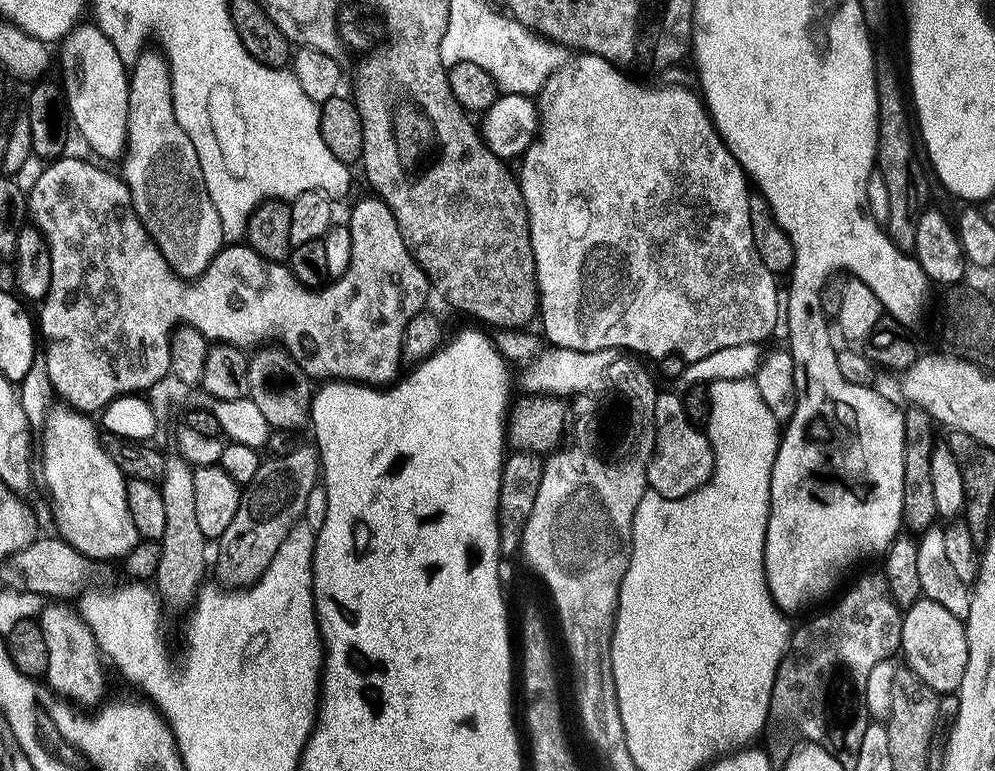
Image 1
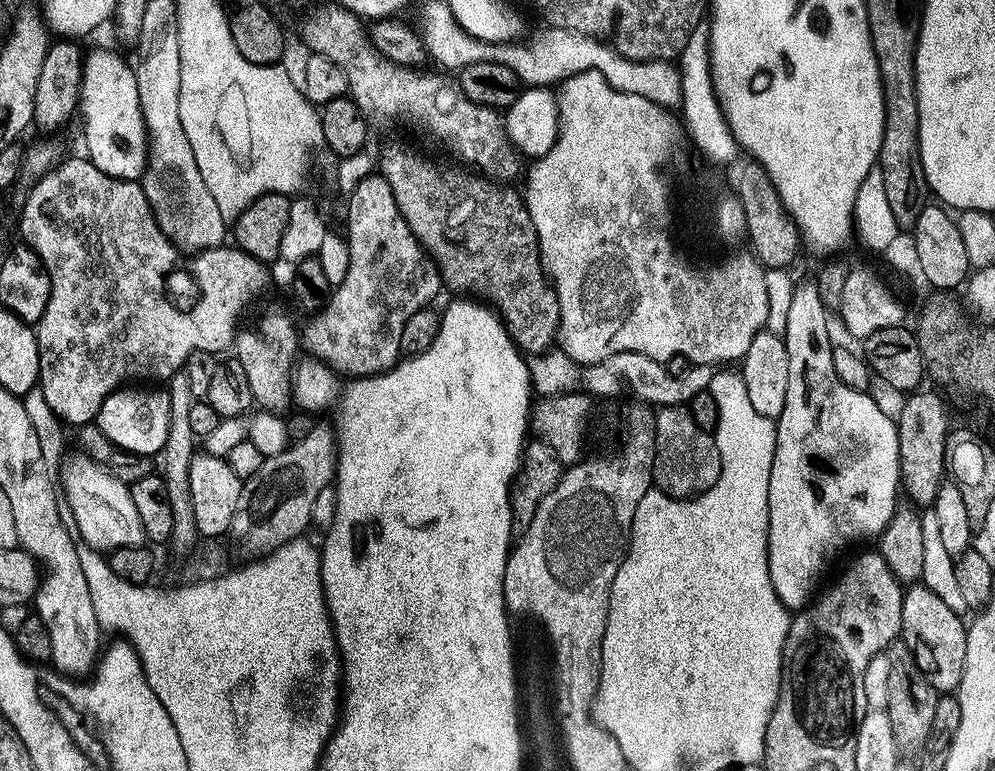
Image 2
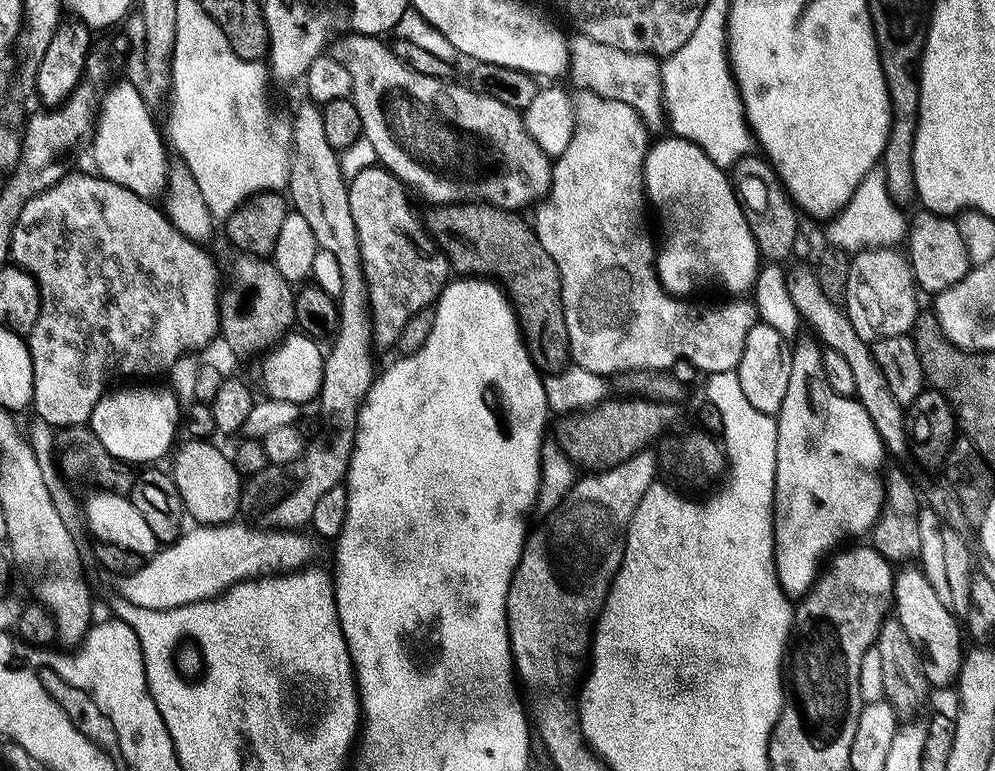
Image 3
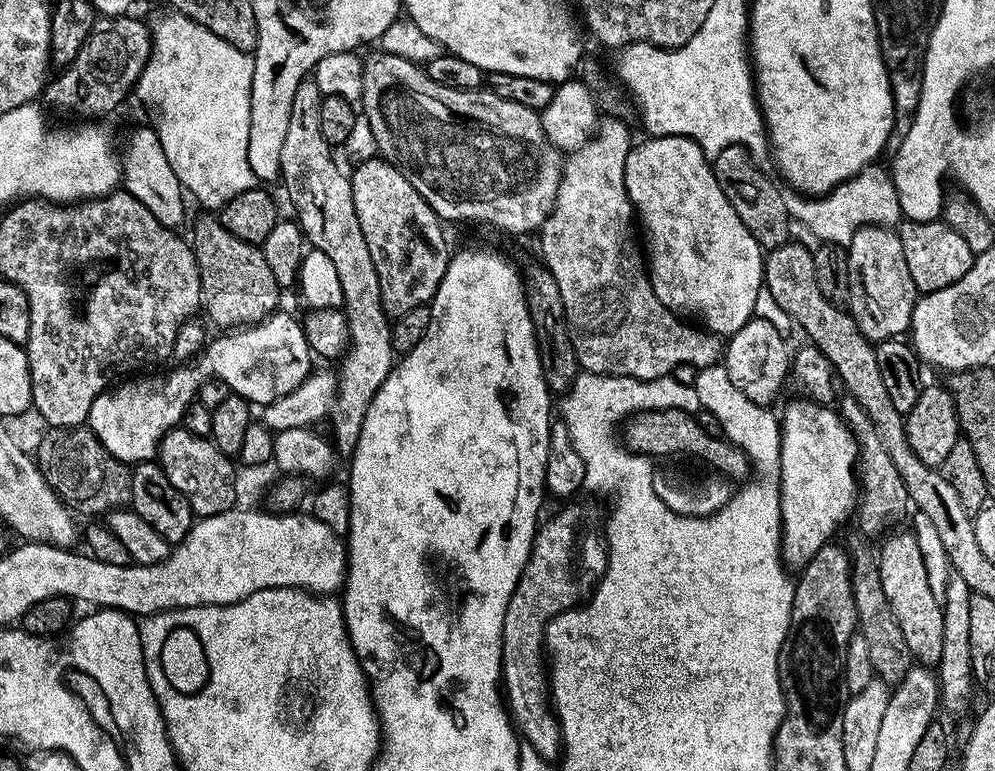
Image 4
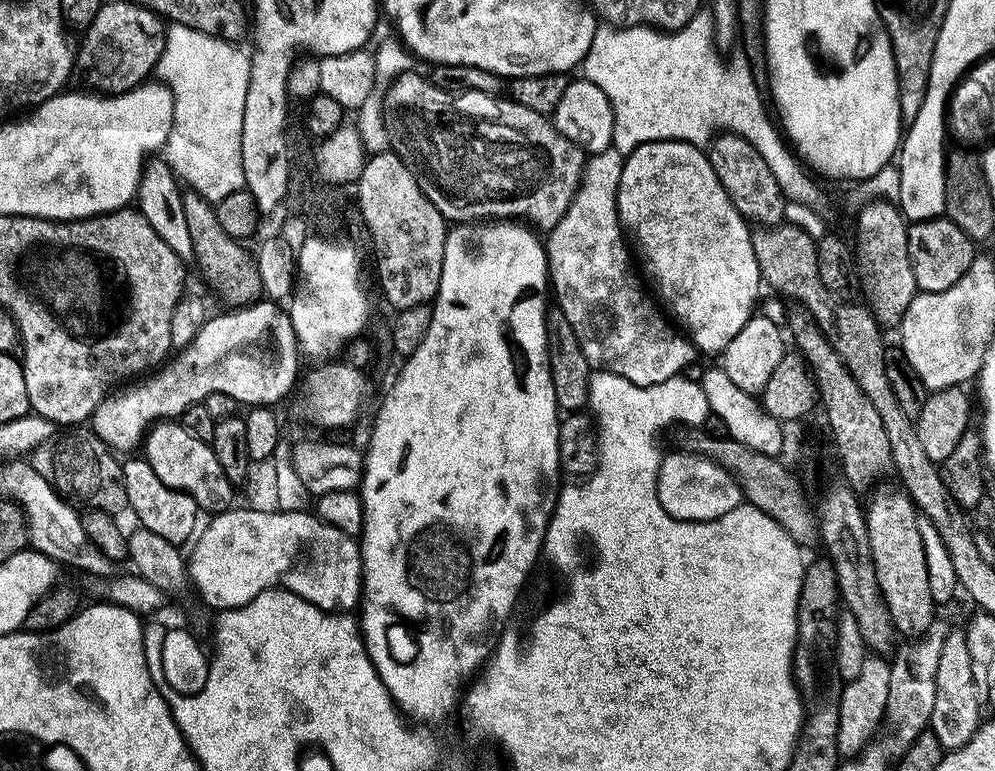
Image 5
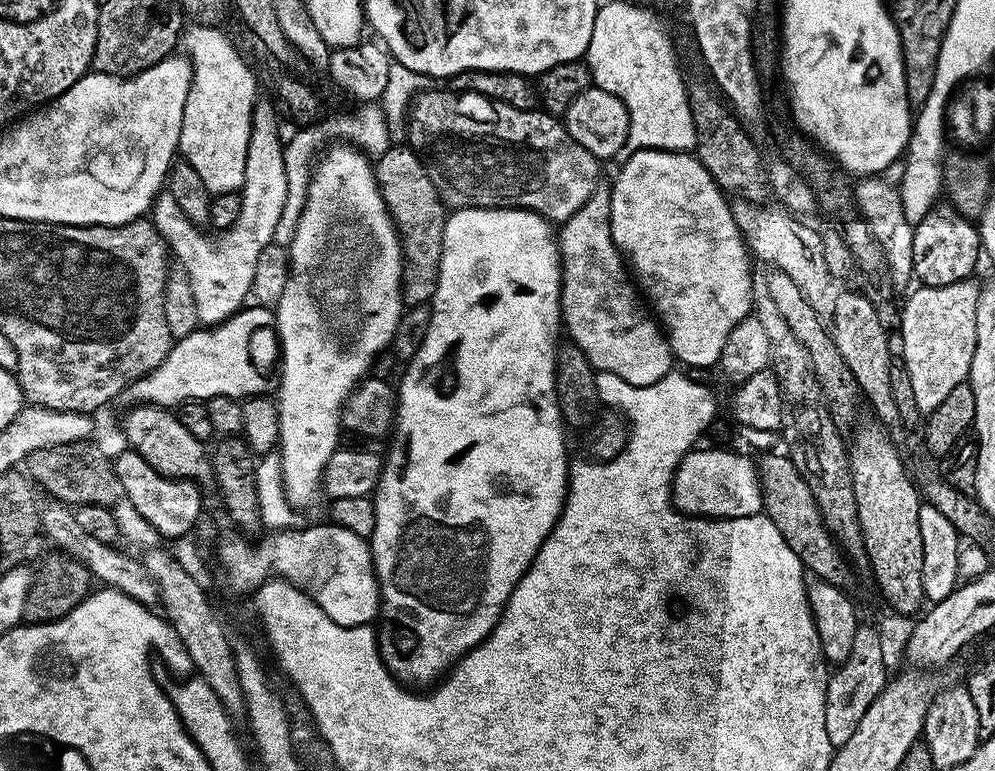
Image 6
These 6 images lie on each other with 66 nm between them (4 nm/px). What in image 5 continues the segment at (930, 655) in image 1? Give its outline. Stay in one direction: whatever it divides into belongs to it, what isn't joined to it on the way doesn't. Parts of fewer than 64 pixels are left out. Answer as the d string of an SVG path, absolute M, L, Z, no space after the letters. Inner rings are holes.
M897 490L897 492L880 492L869 504L867 501L866 515L872 557L878 574L878 586L886 598L892 625L896 627L897 633L904 635L905 632L905 637L918 637L927 631L938 616L936 614L938 605L930 594L930 578L926 578L926 554L922 550L922 534L918 534L918 522L916 521L918 509L907 492Z

